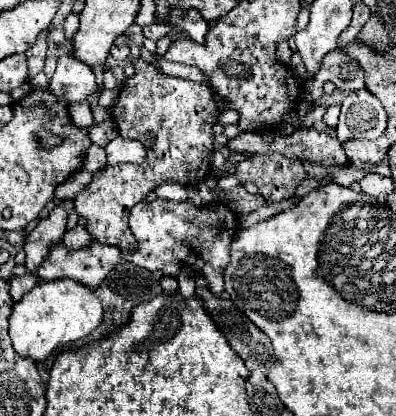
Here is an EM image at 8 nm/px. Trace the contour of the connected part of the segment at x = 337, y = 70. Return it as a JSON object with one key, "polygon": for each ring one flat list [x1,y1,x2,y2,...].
{"polygon":[[334,49,332,53,328,53,320,65,320,71,314,73,307,82,305,82,305,100,316,100,317,96,324,94,323,85,326,81,332,81,338,89,353,92,365,87,364,71,360,67,360,63,348,55,344,55,344,51]]}

